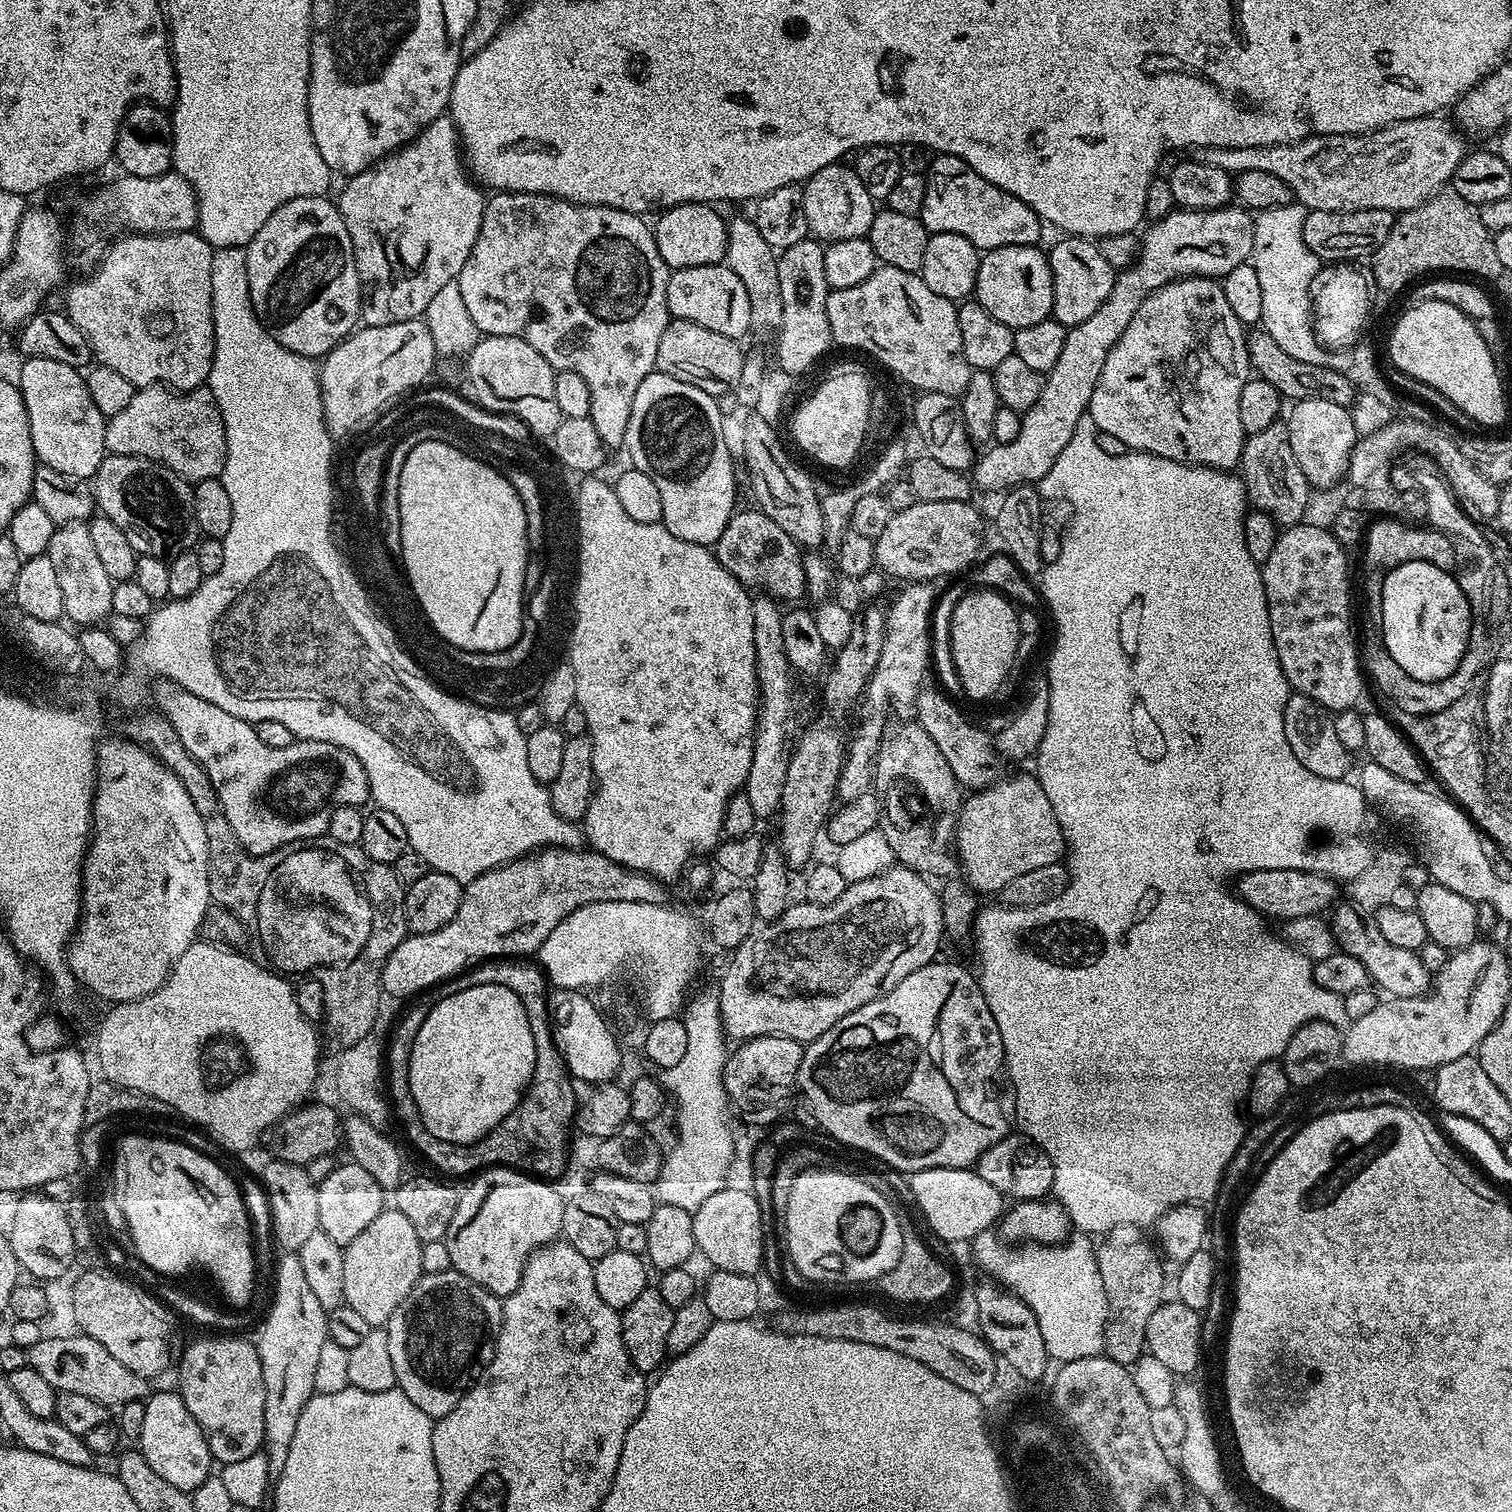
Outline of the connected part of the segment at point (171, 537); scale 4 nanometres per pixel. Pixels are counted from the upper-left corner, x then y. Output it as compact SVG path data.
M108 454L90 485L95 507L126 534L130 546L134 546L139 555L168 560L195 549L201 539L192 505L193 485L166 466L141 456Z

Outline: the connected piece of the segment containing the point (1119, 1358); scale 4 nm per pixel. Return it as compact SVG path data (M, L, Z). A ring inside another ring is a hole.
M1127 1224L1126 1226L1114 1226L1114 1230L1103 1233L1099 1237L1098 1243L1095 1245L1096 1261L1098 1262L1098 1274L1102 1278L1102 1286L1106 1294L1106 1302L1108 1303L1108 1317L1104 1323L1104 1351L1103 1355L1108 1356L1114 1362L1123 1364L1125 1366L1132 1366L1140 1356L1144 1355L1146 1349L1144 1347L1144 1339L1146 1338L1146 1322L1150 1322L1150 1314L1154 1314L1154 1310L1158 1310L1158 1306L1164 1303L1166 1293L1164 1293L1164 1264L1161 1253L1154 1247L1153 1241L1144 1237L1145 1229L1139 1224Z

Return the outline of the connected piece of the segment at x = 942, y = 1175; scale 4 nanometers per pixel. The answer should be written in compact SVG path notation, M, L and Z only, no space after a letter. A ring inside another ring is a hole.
M927 1168L911 1173L910 1180L912 1196L928 1223L927 1231L949 1242L975 1240L999 1221L1006 1208L1005 1197L972 1168Z

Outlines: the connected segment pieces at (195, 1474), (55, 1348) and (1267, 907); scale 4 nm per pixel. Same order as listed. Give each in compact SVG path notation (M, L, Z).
M175 1391L155 1392L144 1400L146 1419L142 1422L138 1451L159 1477L166 1478L178 1490L192 1494L206 1482L214 1468L208 1440L194 1414L186 1410L186 1402L179 1394Z
M83 1334L76 1336L45 1335L44 1339L34 1342L27 1348L27 1367L38 1370L46 1382L57 1392L82 1394L85 1398L94 1398L94 1402L102 1402L110 1410L119 1409L120 1405L135 1400L144 1400L149 1395L149 1381L145 1377L134 1374L134 1370L122 1366L118 1358L110 1355L110 1350L102 1346L102 1342L94 1342L94 1338Z
M1297 868L1246 872L1234 884L1234 891L1240 899L1272 922L1327 913L1337 903L1336 888L1338 888L1337 881L1331 880L1329 876Z

